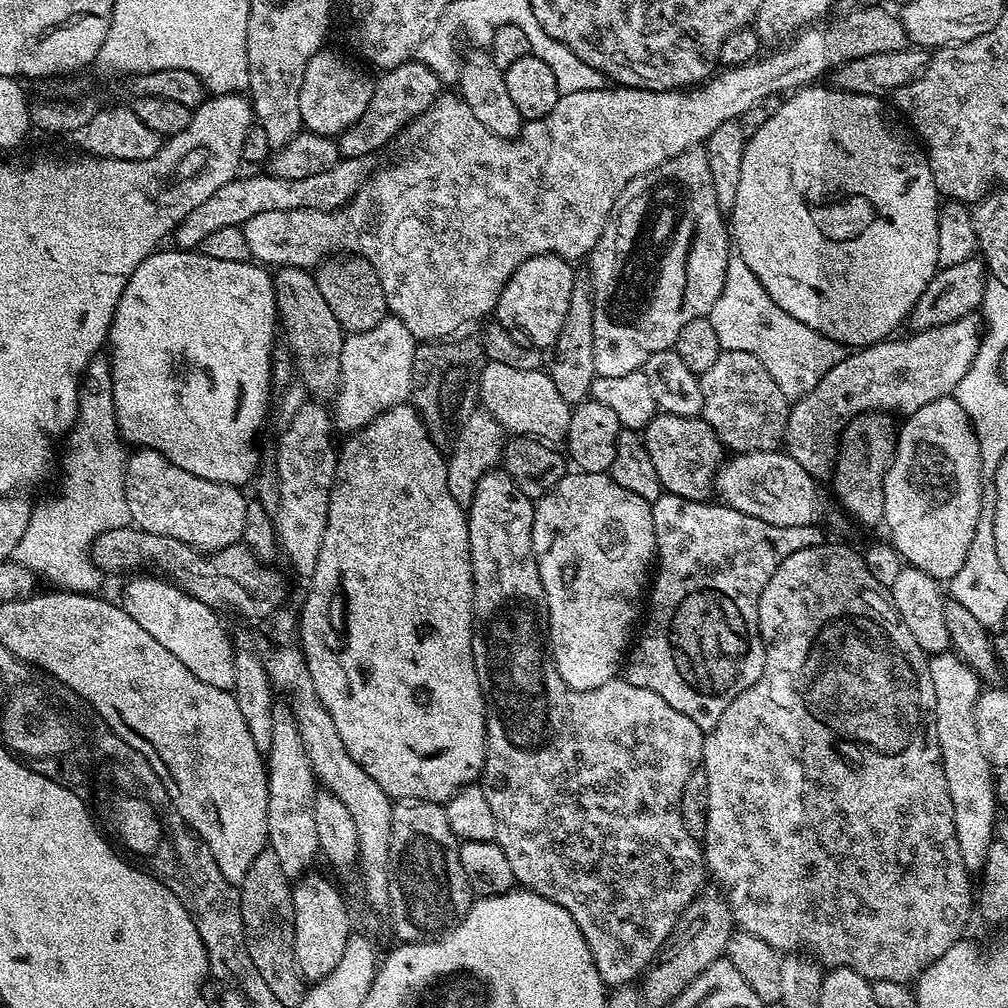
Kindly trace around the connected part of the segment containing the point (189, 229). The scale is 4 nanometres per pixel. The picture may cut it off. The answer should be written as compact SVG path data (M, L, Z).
M341 158L330 170L322 170L322 174L310 174L310 178L278 178L271 174L264 176L237 175L235 180L226 182L222 190L210 194L202 206L190 210L186 218L182 218L174 233L175 247L180 250L199 249L202 238L214 230L222 230L222 226L243 226L254 214L266 214L270 210L298 210L299 208L317 208L331 210L340 208L352 199L355 192L366 179L365 161L346 160Z

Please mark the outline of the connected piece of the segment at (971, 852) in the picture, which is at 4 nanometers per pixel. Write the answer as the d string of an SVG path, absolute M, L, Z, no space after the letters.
M952 650L931 657L928 669L934 682L938 750L944 763L946 790L950 790L950 802L954 806L954 834L958 838L958 854L962 854L964 869L969 874L979 874L984 871L986 854L990 854L998 821L994 765L986 758L982 742L978 742L978 726L974 722L982 681L976 671Z

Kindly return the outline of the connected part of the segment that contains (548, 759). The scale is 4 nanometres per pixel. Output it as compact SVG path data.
M493 470L484 475L482 482L476 484L472 503L466 508L472 555L474 670L478 670L478 682L484 695L484 721L488 731L488 741L484 747L484 769L480 772L478 783L482 794L486 794L486 803L490 805L490 810L494 814L495 841L502 846L502 854L506 854L506 858L510 861L510 870L514 870L517 885L521 889L536 892L542 898L562 906L562 910L566 910L566 914L570 914L570 918L578 922L578 930L582 930L582 938L586 938L586 946L590 946L594 966L604 979L605 985L628 986L635 981L632 980L635 976L637 979L651 964L657 952L668 941L669 934L674 930L686 906L690 901L695 900L705 887L706 869L702 844L697 837L690 834L690 830L686 830L686 826L682 826L680 809L686 778L690 778L693 770L701 767L702 764L705 733L694 722L690 722L686 714L678 714L678 710L674 710L670 702L658 698L654 690L642 690L640 686L631 684L627 678L617 678L585 692L576 692L573 688L568 688L566 682L562 682L541 636L542 617L546 609L542 578L538 574L538 562L532 545L535 513L533 501L529 500L526 494L522 494L522 490L518 490L510 474L503 470Z

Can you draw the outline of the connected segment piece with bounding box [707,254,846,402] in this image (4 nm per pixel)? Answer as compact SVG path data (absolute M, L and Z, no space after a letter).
M739 254L729 255L722 294L718 294L718 302L714 302L707 318L713 324L721 349L754 354L790 402L810 394L810 390L814 390L814 386L818 386L818 382L822 382L822 378L826 378L828 371L838 366L846 354L844 345L834 342L834 338L826 338L818 334L818 330L810 330L810 326L798 322L798 318L790 318L790 314L766 294L754 270L746 266Z

